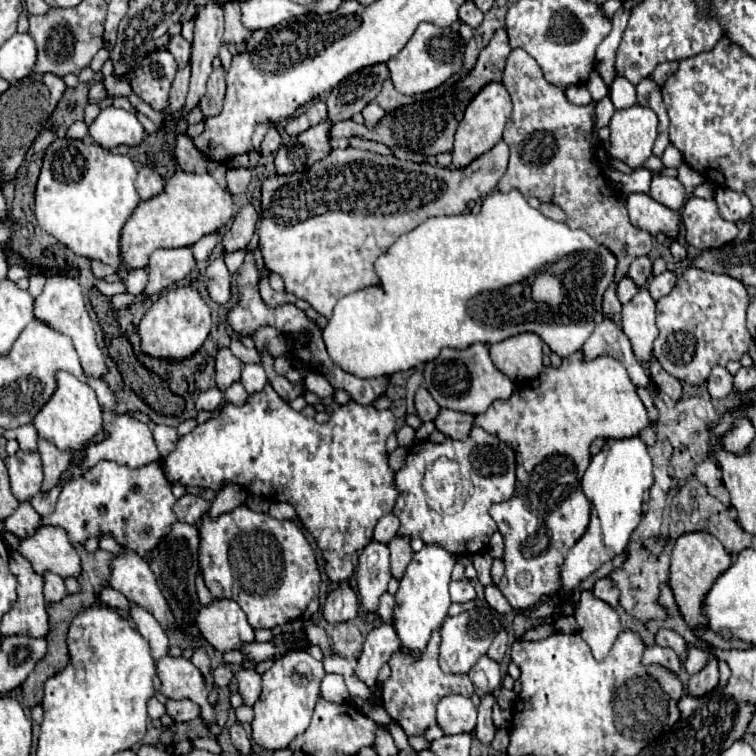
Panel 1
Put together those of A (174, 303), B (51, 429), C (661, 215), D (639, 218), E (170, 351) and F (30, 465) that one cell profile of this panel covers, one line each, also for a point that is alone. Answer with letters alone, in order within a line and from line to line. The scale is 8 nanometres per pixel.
A E
B
C D
F

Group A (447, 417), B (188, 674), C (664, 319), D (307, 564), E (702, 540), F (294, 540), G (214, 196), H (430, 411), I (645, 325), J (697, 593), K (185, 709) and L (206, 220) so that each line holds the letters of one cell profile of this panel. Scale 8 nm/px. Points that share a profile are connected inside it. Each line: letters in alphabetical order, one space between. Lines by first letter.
A
B
C
D F
E J
G L
H
I
K

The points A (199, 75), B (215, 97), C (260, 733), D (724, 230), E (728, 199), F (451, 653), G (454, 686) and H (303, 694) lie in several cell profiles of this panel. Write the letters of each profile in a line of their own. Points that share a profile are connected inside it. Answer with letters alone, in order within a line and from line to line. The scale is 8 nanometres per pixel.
A
B
C H
D
E
F
G

